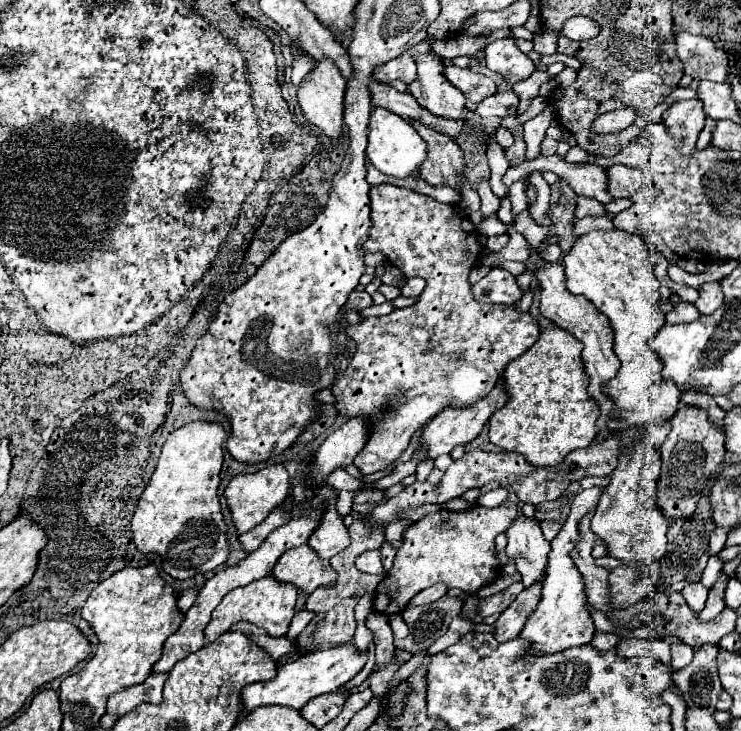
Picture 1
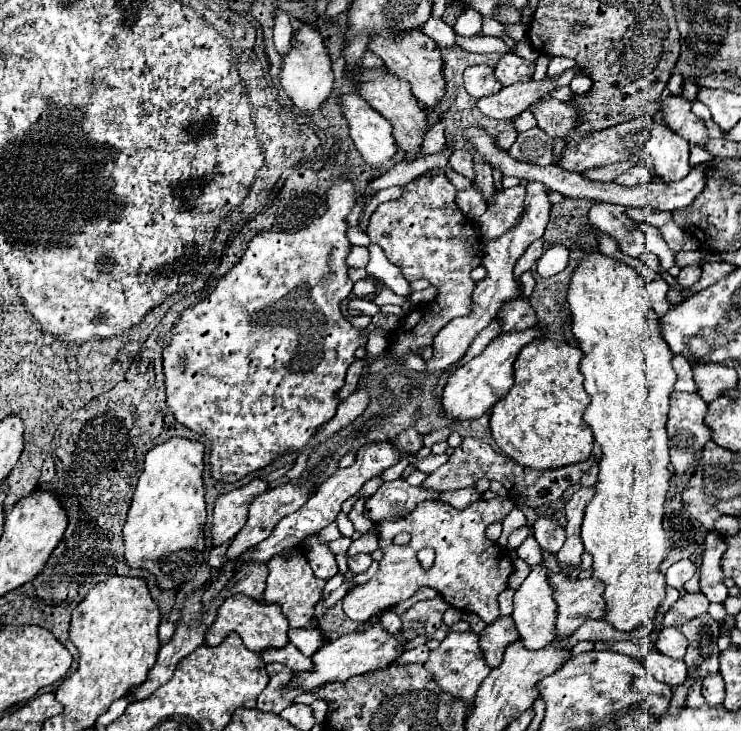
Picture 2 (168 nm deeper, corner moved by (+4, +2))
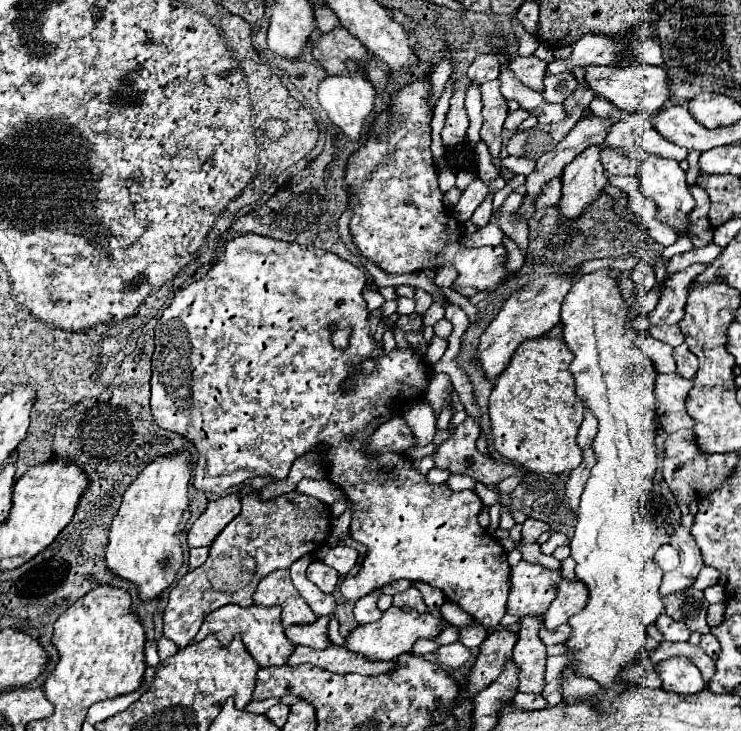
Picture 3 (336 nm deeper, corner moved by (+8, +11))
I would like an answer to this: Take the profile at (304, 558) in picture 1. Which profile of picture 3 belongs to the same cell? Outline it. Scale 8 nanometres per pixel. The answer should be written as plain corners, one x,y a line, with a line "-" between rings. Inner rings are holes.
290,570
270,572
260,580
256,594
256,606
282,606
282,626
290,624
310,624
316,620
316,614
308,606
308,602
298,594
290,580

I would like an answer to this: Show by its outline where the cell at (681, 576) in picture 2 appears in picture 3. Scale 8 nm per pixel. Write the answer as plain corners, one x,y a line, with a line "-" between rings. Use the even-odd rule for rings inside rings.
664,544
658,552
656,552
656,564
664,570
670,572
670,568
678,566
678,550
672,548
670,544

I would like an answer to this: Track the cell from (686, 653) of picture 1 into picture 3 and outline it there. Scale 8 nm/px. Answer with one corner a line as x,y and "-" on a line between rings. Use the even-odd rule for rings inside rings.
662,612
662,616
658,616
656,626
662,632
662,636
664,636
666,642
688,642
688,638
690,638
690,632
688,632
686,624
672,620
664,612

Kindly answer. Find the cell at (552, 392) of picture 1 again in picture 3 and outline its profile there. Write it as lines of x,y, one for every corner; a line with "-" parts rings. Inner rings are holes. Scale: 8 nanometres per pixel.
558,338
524,340
508,368
496,378
490,396
490,422
494,448
508,460
534,474
572,472
582,462
576,446
584,404
576,396
574,376
570,376
570,350

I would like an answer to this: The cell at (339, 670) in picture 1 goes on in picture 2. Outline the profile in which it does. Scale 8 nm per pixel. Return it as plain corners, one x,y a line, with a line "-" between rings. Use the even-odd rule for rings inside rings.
380,623
368,627
366,631
356,631
356,633
346,633
340,639
324,645
318,653
312,655
314,661
314,673
296,673
294,681
290,685
286,685
286,691
290,691
292,687
302,687
304,691
316,689
320,685
324,685
326,681
346,681
354,675
364,675
368,671
374,669
382,669
390,663
394,663
402,653
404,653
404,645
408,641
402,635
402,629
392,635
388,633

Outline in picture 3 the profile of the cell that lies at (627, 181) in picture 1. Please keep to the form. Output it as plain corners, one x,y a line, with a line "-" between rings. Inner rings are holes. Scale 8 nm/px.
602,148
600,158
610,176
636,176
638,172
638,160
630,160
616,150

